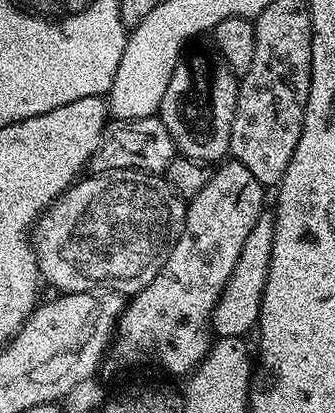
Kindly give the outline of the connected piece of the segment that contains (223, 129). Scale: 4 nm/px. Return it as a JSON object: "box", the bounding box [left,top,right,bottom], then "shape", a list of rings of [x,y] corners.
{"box":[157,53,239,163],"shape":[[[190,53],[173,67],[157,116],[165,123],[176,150],[182,156],[204,163],[219,163],[228,156],[231,148],[231,128],[235,108],[239,106],[239,81],[222,57]]]}

